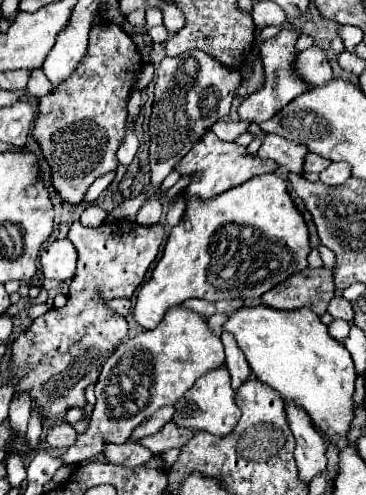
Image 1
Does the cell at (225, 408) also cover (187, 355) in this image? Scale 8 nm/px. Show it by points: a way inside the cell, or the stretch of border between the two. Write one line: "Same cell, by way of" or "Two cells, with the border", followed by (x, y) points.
Two cells, with the border (174, 406), (189, 389), (193, 388), (197, 379), (204, 377), (208, 372), (214, 372), (224, 366)

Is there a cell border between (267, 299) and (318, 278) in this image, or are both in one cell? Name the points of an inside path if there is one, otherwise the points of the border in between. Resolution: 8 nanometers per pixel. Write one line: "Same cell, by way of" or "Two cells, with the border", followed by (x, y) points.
Same cell, by way of (293, 290)

